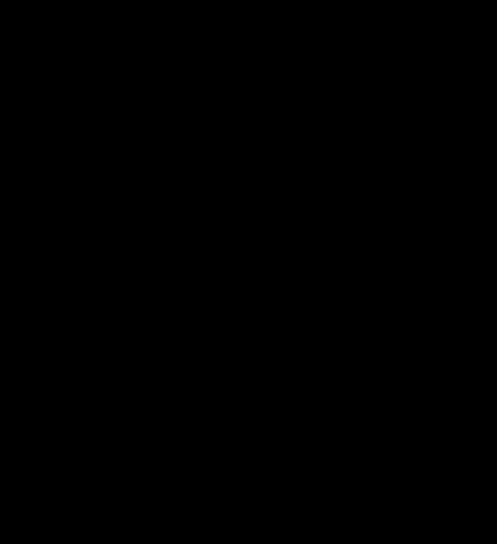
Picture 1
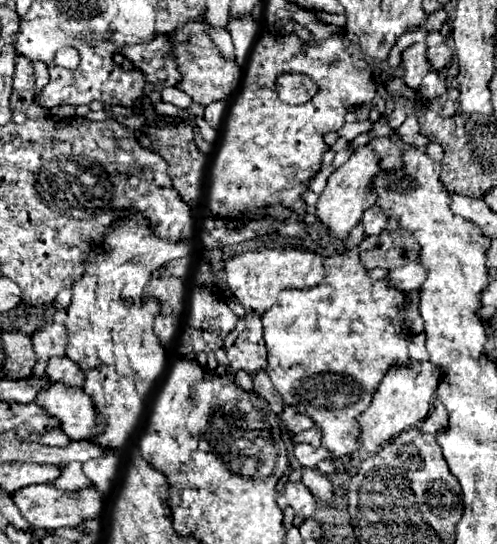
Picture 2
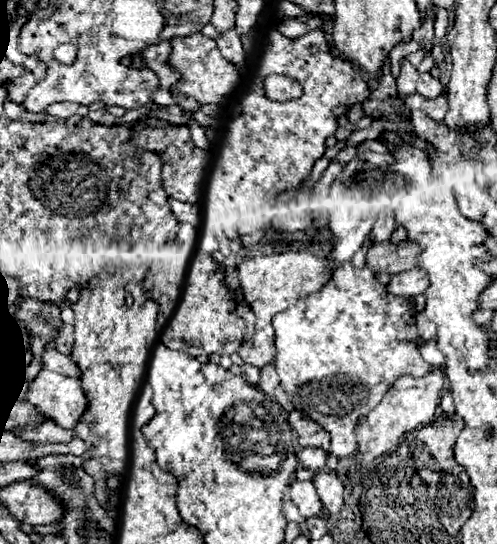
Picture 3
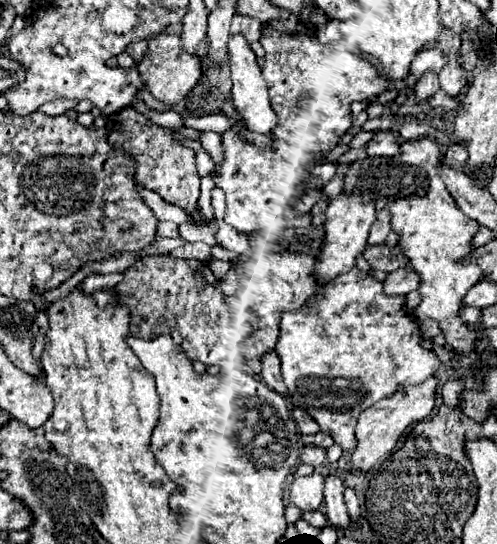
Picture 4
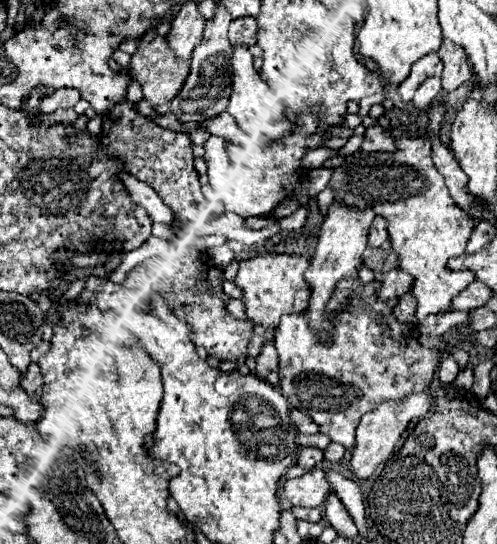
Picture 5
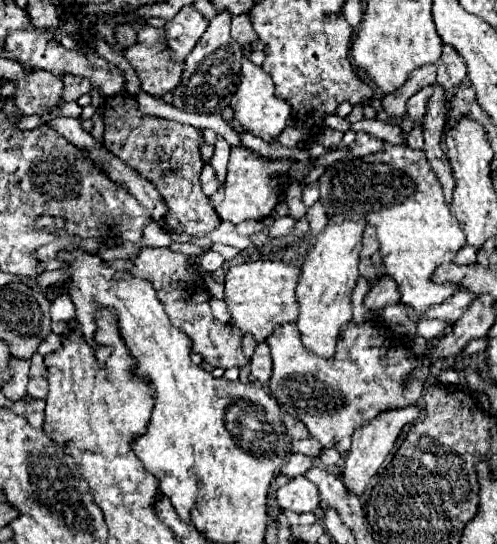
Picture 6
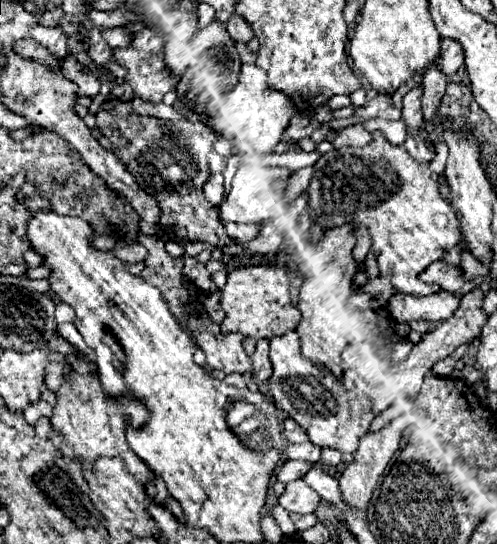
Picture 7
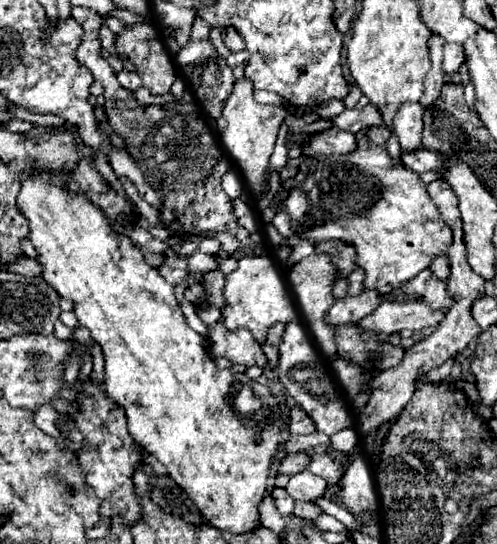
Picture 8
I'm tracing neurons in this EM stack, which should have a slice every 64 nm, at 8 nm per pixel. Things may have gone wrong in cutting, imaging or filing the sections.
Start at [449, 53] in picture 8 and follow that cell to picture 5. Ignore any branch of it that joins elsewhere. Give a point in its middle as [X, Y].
[456, 63]

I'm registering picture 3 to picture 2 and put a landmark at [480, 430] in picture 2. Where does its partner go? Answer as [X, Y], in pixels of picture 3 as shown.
[490, 431]

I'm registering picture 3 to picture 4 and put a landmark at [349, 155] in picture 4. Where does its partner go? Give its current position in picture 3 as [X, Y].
[332, 160]

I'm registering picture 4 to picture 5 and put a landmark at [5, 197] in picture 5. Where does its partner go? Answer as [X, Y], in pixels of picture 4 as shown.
[7, 197]

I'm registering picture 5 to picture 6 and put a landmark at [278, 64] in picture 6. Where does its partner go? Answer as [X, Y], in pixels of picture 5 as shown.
[275, 71]

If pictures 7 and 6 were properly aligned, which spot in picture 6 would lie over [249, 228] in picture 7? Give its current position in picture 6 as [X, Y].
[246, 224]

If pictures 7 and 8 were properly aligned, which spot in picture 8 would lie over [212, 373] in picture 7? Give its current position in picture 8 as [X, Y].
[219, 365]

